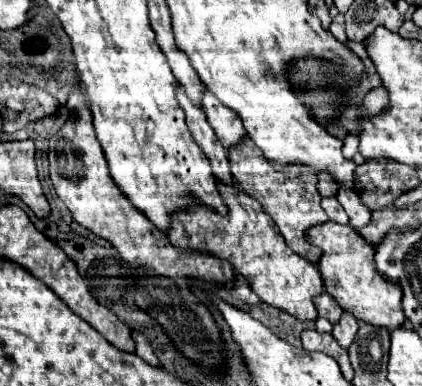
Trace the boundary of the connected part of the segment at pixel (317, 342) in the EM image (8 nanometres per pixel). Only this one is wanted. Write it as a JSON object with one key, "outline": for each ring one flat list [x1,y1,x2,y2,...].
{"outline":[[305,330,301,334,301,340,303,340,305,350,321,350,321,352,325,352,335,338,331,334,319,334,317,330]]}

